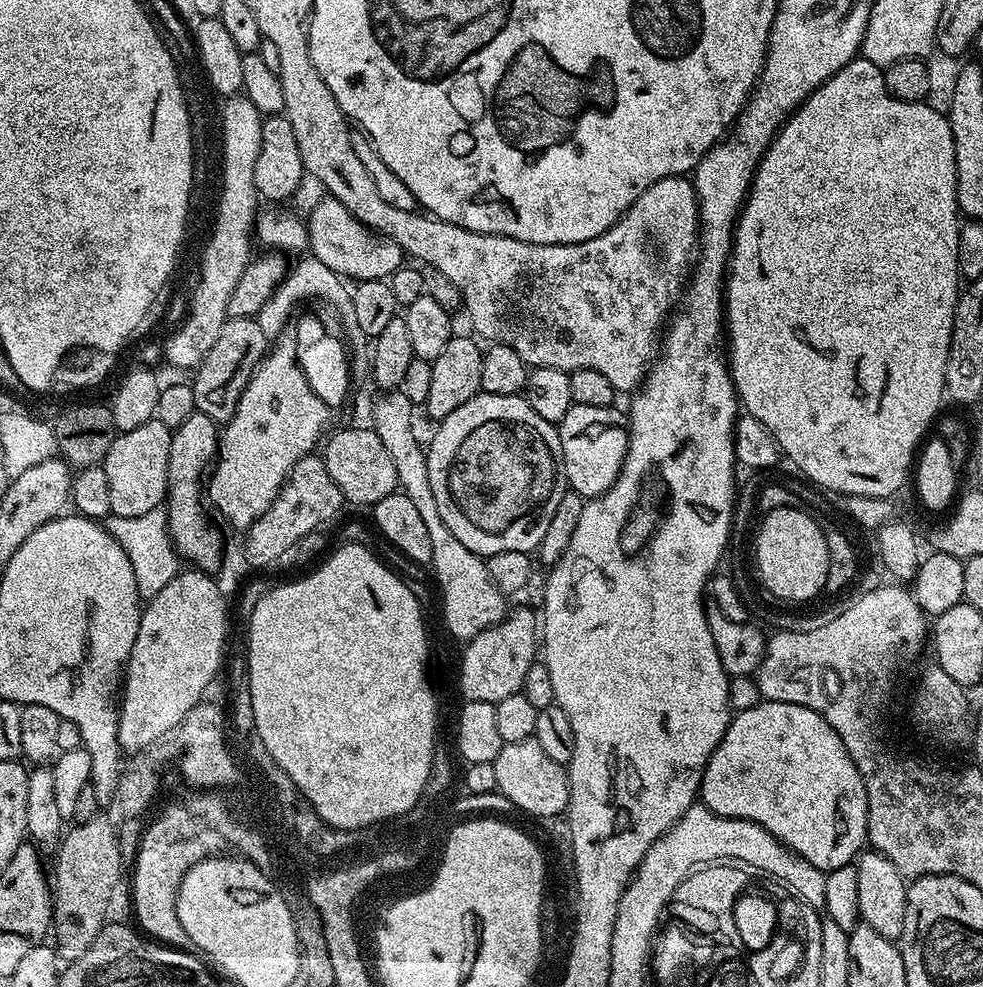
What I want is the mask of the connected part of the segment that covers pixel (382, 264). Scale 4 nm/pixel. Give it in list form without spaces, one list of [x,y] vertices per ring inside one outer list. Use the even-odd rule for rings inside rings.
[[[335,202],[316,204],[306,216],[308,226],[308,248],[318,262],[330,266],[336,275],[352,282],[361,280],[388,280],[398,269],[405,267],[406,254],[398,242],[386,240],[365,228],[346,206]],[[349,276],[349,277],[348,277]]]

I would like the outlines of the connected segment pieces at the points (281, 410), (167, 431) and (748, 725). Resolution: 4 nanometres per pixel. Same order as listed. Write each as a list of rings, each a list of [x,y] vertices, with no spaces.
[[[281,334],[275,337],[270,351],[256,367],[246,390],[236,407],[236,413],[223,425],[216,459],[206,480],[206,500],[211,511],[221,516],[232,528],[247,530],[254,521],[270,510],[278,494],[284,489],[284,481],[292,468],[306,455],[315,453],[316,443],[328,424],[330,408],[301,375],[300,361],[296,358],[293,337]]]
[[[158,419],[142,422],[129,432],[121,432],[104,456],[102,467],[110,481],[110,510],[113,516],[138,518],[149,510],[161,507],[168,494],[168,467],[173,429]]]
[[[761,699],[760,703],[754,705],[750,710],[736,712],[732,721],[728,723],[728,729],[722,742],[718,742],[714,754],[708,760],[706,770],[702,774],[698,796],[714,814],[735,820],[749,820],[770,830],[770,834],[777,836],[790,851],[804,858],[806,862],[810,862],[810,866],[818,866],[825,874],[853,863],[860,856],[868,838],[868,791],[862,782],[858,766],[854,766],[842,738],[838,738],[838,734],[834,730],[834,726],[830,726],[830,722],[826,722],[826,718],[822,718],[822,714],[818,714],[806,706],[798,706],[794,702],[774,702]]]

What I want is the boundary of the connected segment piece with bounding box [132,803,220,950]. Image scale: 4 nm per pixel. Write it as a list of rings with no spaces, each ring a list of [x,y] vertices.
[[[170,803],[163,812],[145,830],[140,849],[136,852],[136,869],[132,872],[132,908],[136,911],[135,923],[143,935],[169,948],[184,950],[190,941],[186,930],[182,930],[176,905],[182,880],[199,860],[212,856],[212,848],[216,848],[220,840],[204,840],[200,824],[196,824],[188,812],[180,812],[180,808],[174,808]]]

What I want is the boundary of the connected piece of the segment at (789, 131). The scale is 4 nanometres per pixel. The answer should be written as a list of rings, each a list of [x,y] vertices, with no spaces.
[[[857,58],[857,59],[855,59],[855,60],[851,60],[851,62],[850,62],[850,63],[848,63],[848,64],[847,64],[847,65],[846,65],[846,66],[842,66],[842,70],[838,70],[838,71],[837,71],[837,72],[836,72],[836,73],[834,73],[834,75],[832,75],[832,76],[831,76],[831,78],[829,78],[829,80],[827,80],[827,81],[826,81],[826,82],[825,82],[825,84],[823,84],[823,85],[822,85],[822,86],[818,86],[818,87],[817,87],[817,88],[816,88],[816,89],[814,89],[814,91],[812,91],[812,92],[811,92],[811,93],[810,93],[810,95],[808,95],[808,97],[807,97],[807,98],[806,98],[806,99],[805,99],[805,100],[804,100],[804,101],[803,101],[803,102],[801,102],[801,103],[800,103],[800,106],[799,106],[799,108],[797,108],[797,109],[796,109],[796,111],[795,111],[795,112],[793,112],[793,113],[792,113],[792,115],[791,115],[791,116],[789,116],[789,117],[788,117],[788,119],[787,119],[787,120],[785,120],[785,121],[784,121],[784,125],[783,125],[783,126],[782,126],[782,127],[781,127],[781,128],[780,128],[780,131],[779,131],[779,132],[777,132],[777,133],[776,133],[776,137],[774,137],[774,138],[773,138],[773,140],[772,140],[772,145],[770,145],[770,147],[768,147],[768,148],[767,148],[767,149],[766,149],[766,151],[764,151],[764,157],[763,157],[763,158],[762,158],[762,159],[761,159],[761,160],[760,160],[760,163],[759,163],[759,164],[757,164],[757,165],[756,165],[756,175],[755,175],[755,176],[753,176],[753,177],[752,177],[752,187],[751,187],[751,188],[749,188],[749,190],[748,190],[748,199],[747,199],[747,200],[745,200],[745,201],[744,201],[744,207],[743,207],[743,208],[741,208],[741,209],[740,209],[740,215],[739,215],[739,217],[738,217],[738,219],[737,219],[737,221],[736,221],[736,223],[735,223],[735,225],[734,225],[734,235],[733,235],[733,238],[732,238],[732,255],[731,255],[731,257],[730,257],[730,259],[729,259],[729,262],[728,262],[728,270],[727,270],[727,276],[726,276],[726,344],[727,344],[727,347],[728,347],[728,348],[729,348],[729,349],[730,349],[730,371],[731,371],[731,374],[732,374],[732,383],[733,383],[733,384],[735,384],[735,385],[736,385],[736,394],[737,394],[737,397],[738,397],[738,400],[739,400],[739,403],[740,403],[740,404],[741,404],[741,405],[742,405],[742,408],[743,408],[743,411],[744,411],[744,412],[745,412],[745,413],[747,413],[747,415],[750,415],[750,416],[753,416],[753,417],[754,417],[754,418],[755,418],[755,420],[757,420],[757,421],[758,421],[758,422],[762,422],[762,426],[766,426],[766,430],[770,430],[770,434],[771,434],[771,435],[772,435],[772,437],[774,437],[774,439],[776,439],[776,444],[777,444],[777,445],[778,445],[778,447],[779,447],[779,448],[780,448],[780,450],[781,450],[781,453],[783,453],[783,455],[784,455],[784,456],[785,456],[785,457],[786,457],[786,460],[789,460],[789,462],[790,462],[790,463],[792,463],[792,464],[793,464],[793,466],[794,466],[794,467],[796,467],[796,468],[797,468],[797,470],[798,470],[798,471],[800,471],[800,472],[801,472],[801,474],[802,474],[802,475],[804,475],[804,476],[805,476],[805,477],[804,477],[804,476],[801,476],[801,477],[803,477],[803,479],[804,479],[804,480],[805,480],[805,481],[808,481],[808,482],[811,482],[811,483],[812,483],[812,484],[813,484],[813,485],[815,485],[815,487],[816,487],[816,488],[817,488],[817,489],[820,489],[820,490],[823,490],[823,491],[824,491],[824,492],[825,492],[825,493],[828,493],[828,492],[841,492],[841,494],[842,494],[842,496],[841,496],[841,497],[844,497],[844,498],[847,498],[847,497],[850,497],[850,496],[865,496],[865,497],[866,497],[866,498],[878,498],[878,499],[879,499],[879,500],[882,500],[882,499],[885,499],[885,498],[892,498],[892,497],[895,497],[895,495],[894,495],[894,494],[895,494],[895,492],[896,492],[896,491],[898,491],[898,490],[899,490],[899,488],[900,488],[900,487],[902,487],[902,486],[903,486],[903,484],[904,484],[904,483],[906,483],[906,482],[907,482],[907,480],[908,480],[908,483],[909,483],[909,480],[910,480],[910,473],[911,473],[911,472],[912,472],[912,471],[913,471],[913,468],[914,468],[914,461],[915,461],[915,459],[916,459],[916,457],[917,457],[917,455],[918,455],[918,449],[919,449],[919,448],[920,448],[920,447],[921,447],[921,444],[922,444],[922,441],[923,441],[923,440],[924,440],[924,439],[925,439],[925,437],[927,437],[927,436],[928,436],[928,435],[929,435],[929,433],[928,433],[928,434],[927,434],[927,432],[928,432],[928,427],[930,427],[930,429],[931,429],[931,428],[932,428],[932,427],[933,427],[933,424],[934,424],[934,421],[935,421],[935,420],[936,420],[936,419],[937,419],[937,416],[938,416],[938,413],[939,413],[939,412],[940,412],[940,411],[941,411],[941,409],[940,409],[940,410],[939,410],[939,408],[940,408],[940,399],[941,399],[941,400],[942,400],[942,401],[943,401],[943,400],[944,400],[944,399],[945,399],[945,396],[946,396],[946,393],[945,393],[945,390],[944,390],[944,375],[945,375],[945,374],[946,374],[946,358],[947,358],[947,357],[948,357],[948,355],[949,355],[949,354],[950,354],[950,334],[951,334],[951,333],[952,333],[952,327],[953,327],[953,326],[954,326],[954,306],[955,306],[955,305],[956,305],[956,304],[957,304],[957,303],[958,303],[958,302],[959,302],[959,300],[960,300],[960,294],[961,294],[961,291],[962,291],[962,277],[961,277],[961,275],[960,275],[960,271],[959,271],[959,270],[958,270],[958,242],[959,242],[959,241],[960,241],[960,225],[961,225],[961,223],[962,223],[962,216],[961,216],[961,213],[960,213],[960,212],[959,212],[959,211],[958,211],[958,209],[957,209],[957,206],[956,206],[956,159],[955,159],[955,158],[954,158],[954,138],[953,138],[953,137],[952,137],[952,127],[951,127],[951,126],[950,126],[950,122],[949,122],[949,121],[948,121],[948,118],[947,118],[947,115],[945,115],[945,113],[944,113],[944,112],[943,112],[943,111],[941,111],[941,109],[940,109],[940,112],[939,112],[939,110],[938,110],[938,109],[936,109],[936,108],[931,108],[931,106],[930,106],[930,105],[931,105],[931,103],[928,103],[928,102],[917,102],[917,101],[915,101],[915,100],[899,100],[899,99],[898,99],[898,98],[894,98],[894,97],[893,97],[893,96],[892,96],[892,95],[891,95],[891,94],[890,94],[890,93],[888,93],[888,88],[887,88],[887,86],[885,86],[885,85],[884,85],[884,73],[883,73],[883,71],[882,71],[882,70],[881,70],[881,68],[879,68],[879,67],[878,67],[878,66],[874,66],[874,62],[870,62],[870,61],[869,61],[869,60],[866,60],[866,59],[863,59],[863,58]]]

